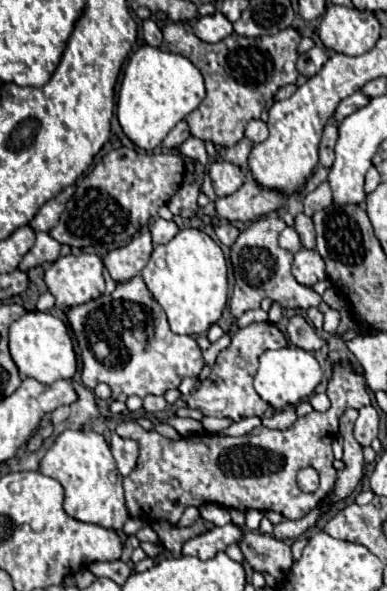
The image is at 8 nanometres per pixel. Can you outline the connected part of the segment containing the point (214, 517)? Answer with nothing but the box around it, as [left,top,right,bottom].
[199,503,231,525]

